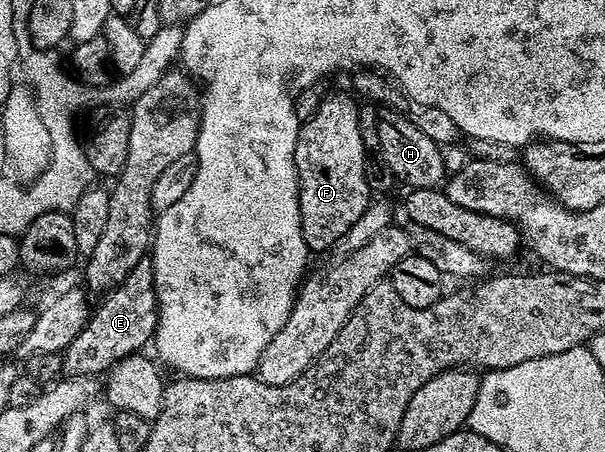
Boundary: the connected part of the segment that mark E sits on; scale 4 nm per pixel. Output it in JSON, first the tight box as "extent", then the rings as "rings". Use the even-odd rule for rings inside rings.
{"extent":[62,261,156,378],"rings":[[[151,261],[134,264],[122,284],[107,291],[104,303],[91,311],[88,323],[78,336],[62,351],[63,373],[69,378],[103,375],[126,356],[141,353],[144,345],[153,341],[156,333],[156,289]]]}

